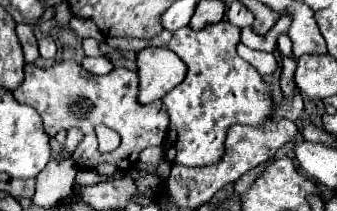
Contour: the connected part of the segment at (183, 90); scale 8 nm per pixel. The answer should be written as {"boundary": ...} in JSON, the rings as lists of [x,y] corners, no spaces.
{"boundary":[[[218,22],[204,30],[180,28],[168,42],[168,50],[176,52],[188,66],[184,82],[164,96],[164,106],[170,114],[170,126],[166,134],[164,158],[170,164],[182,166],[208,166],[220,160],[224,154],[224,134],[232,122],[260,124],[272,112],[270,86],[260,74],[238,56],[236,46],[240,40],[240,28],[230,22]]]}

